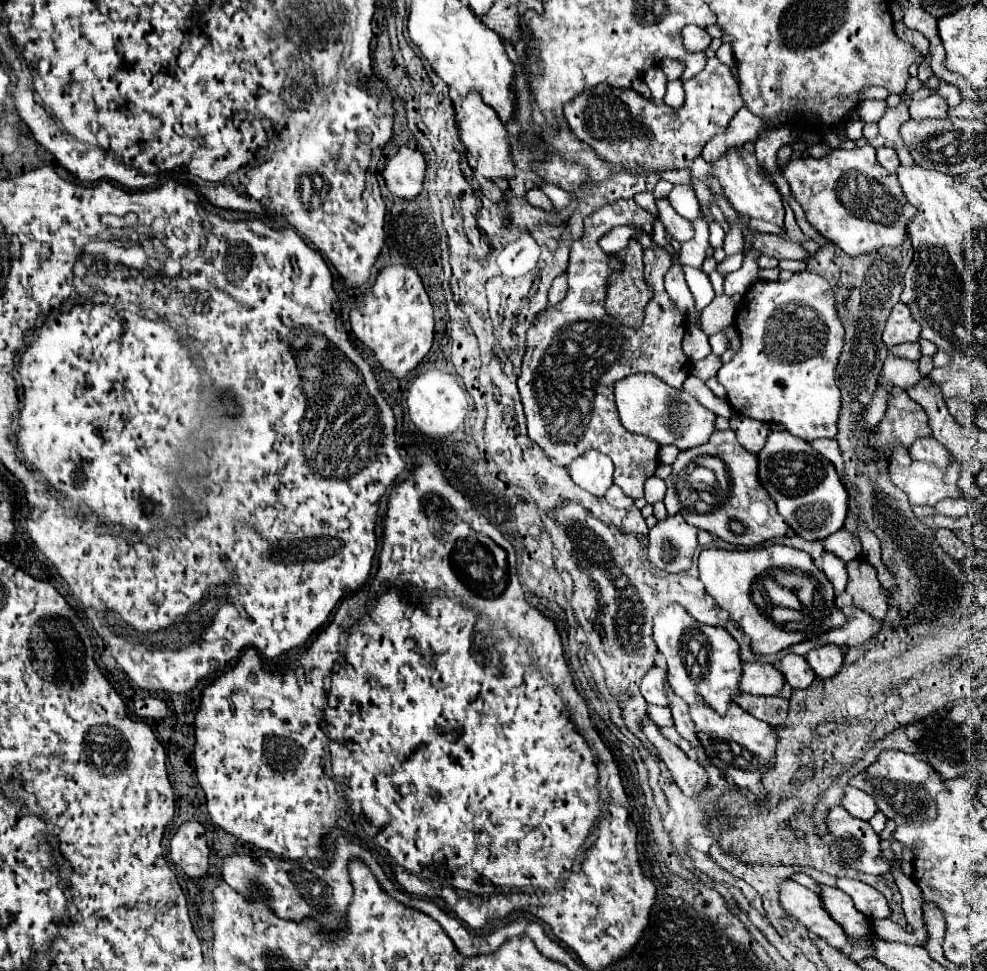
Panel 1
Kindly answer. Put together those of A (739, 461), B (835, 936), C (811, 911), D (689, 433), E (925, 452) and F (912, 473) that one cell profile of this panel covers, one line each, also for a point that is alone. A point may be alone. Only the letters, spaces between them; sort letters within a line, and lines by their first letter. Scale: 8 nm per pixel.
A
B C
D
E
F

